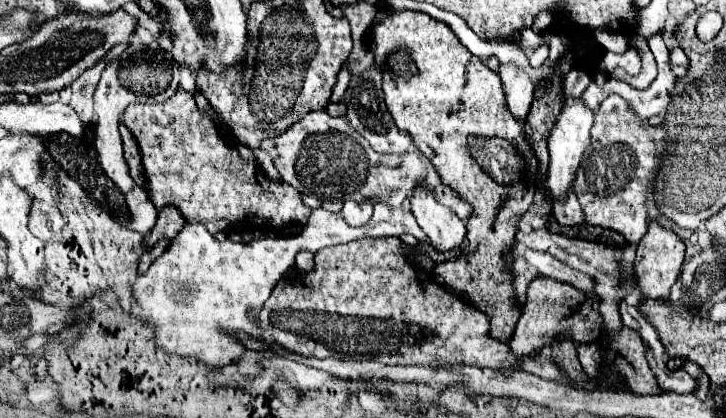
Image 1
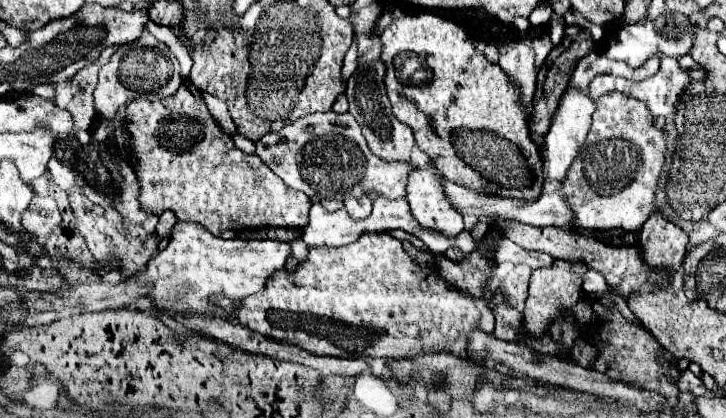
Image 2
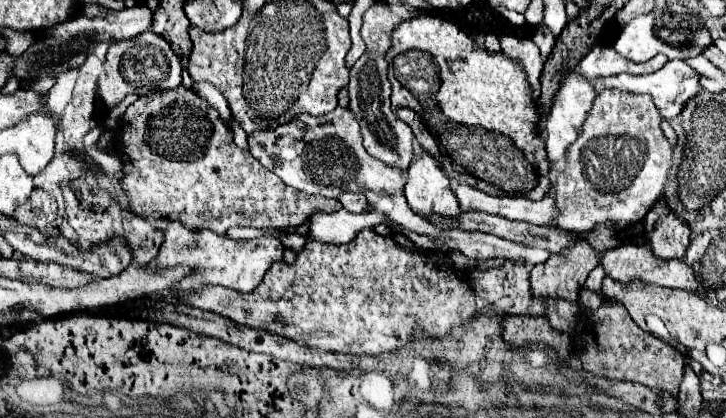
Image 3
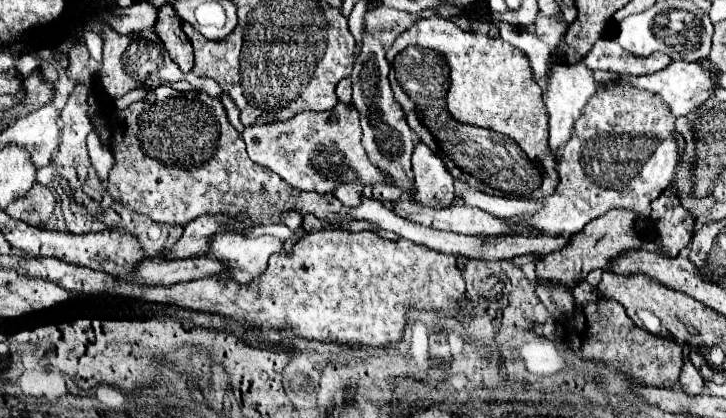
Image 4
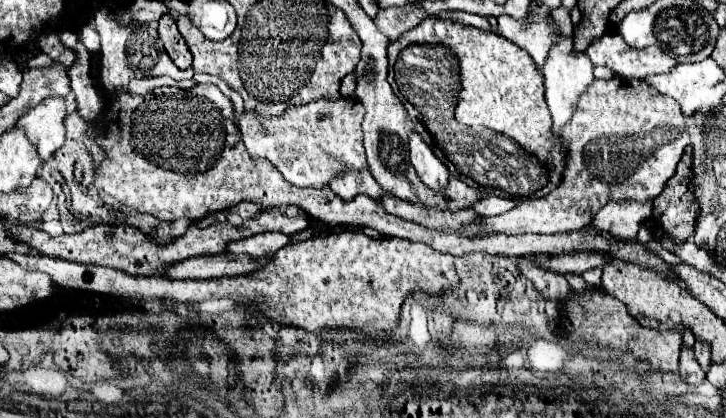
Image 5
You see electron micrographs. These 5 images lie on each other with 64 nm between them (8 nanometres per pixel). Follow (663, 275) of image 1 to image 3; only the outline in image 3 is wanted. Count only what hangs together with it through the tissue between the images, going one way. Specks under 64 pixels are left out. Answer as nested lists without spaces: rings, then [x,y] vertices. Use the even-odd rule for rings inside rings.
[[[658,202],[644,218],[646,238],[652,254],[660,260],[682,258],[690,244],[690,228],[676,218],[664,202]]]

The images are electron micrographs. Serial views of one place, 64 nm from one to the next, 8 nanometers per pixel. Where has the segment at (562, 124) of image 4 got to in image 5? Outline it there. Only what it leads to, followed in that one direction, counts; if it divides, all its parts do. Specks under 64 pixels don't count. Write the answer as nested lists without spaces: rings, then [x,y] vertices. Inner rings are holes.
[[[560,38],[554,48],[550,50],[546,64],[542,68],[544,74],[544,86],[546,86],[546,104],[552,114],[552,132],[556,138],[562,136],[564,126],[576,112],[576,104],[580,96],[588,90],[588,84],[592,84],[594,74],[592,74],[592,62],[588,60],[586,54],[574,54],[572,50],[572,38]]]

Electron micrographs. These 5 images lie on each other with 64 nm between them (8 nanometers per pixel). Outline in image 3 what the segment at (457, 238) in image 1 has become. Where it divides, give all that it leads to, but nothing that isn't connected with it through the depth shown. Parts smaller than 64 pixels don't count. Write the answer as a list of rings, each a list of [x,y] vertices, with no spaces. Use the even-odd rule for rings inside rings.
[[[426,152],[422,154],[422,158],[414,158],[412,164],[408,166],[408,182],[404,188],[404,196],[406,196],[412,212],[416,212],[418,216],[422,216],[426,220],[432,214],[436,214],[436,216],[460,216],[460,208],[458,208],[456,196],[450,190],[448,176],[440,168],[440,164]]]

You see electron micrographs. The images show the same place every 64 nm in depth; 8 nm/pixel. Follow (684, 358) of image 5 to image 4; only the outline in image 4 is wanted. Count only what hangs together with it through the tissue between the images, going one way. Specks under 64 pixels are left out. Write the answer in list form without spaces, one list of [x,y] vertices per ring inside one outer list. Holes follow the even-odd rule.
[[[688,358],[684,360],[684,366],[682,366],[680,388],[682,388],[682,392],[686,392],[690,396],[704,394],[704,378],[700,376],[700,372],[692,366],[692,362]]]

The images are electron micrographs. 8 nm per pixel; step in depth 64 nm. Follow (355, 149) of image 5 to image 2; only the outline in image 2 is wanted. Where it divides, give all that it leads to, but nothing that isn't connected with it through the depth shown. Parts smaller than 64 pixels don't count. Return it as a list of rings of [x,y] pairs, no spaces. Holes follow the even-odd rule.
[[[314,112],[304,118],[298,118],[296,122],[288,124],[280,132],[270,132],[264,134],[256,142],[256,154],[262,158],[262,162],[278,174],[286,186],[304,192],[306,196],[316,196],[316,198],[334,198],[334,200],[346,200],[348,196],[360,198],[364,194],[378,194],[388,200],[400,200],[404,198],[406,184],[408,184],[408,172],[412,168],[418,168],[412,162],[386,162],[380,160],[376,154],[370,152],[360,126],[352,118],[352,114],[334,114],[334,112]]]

